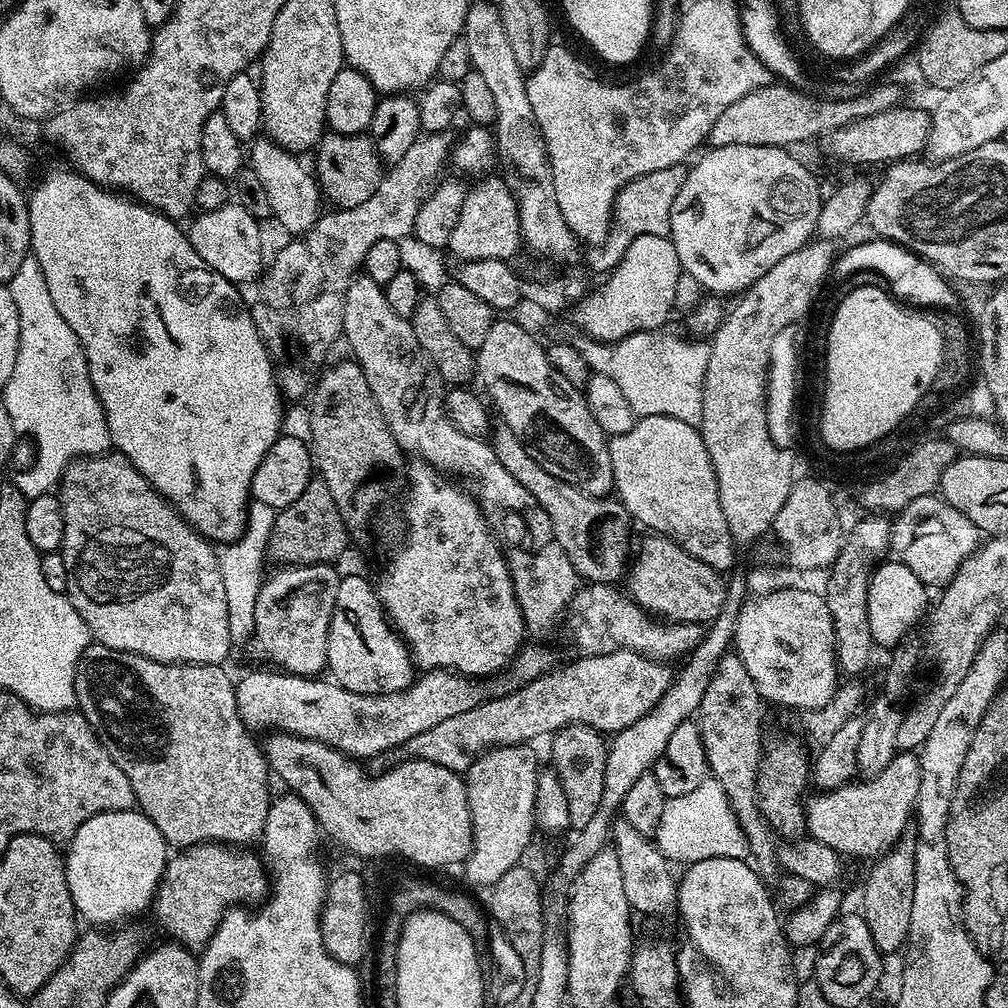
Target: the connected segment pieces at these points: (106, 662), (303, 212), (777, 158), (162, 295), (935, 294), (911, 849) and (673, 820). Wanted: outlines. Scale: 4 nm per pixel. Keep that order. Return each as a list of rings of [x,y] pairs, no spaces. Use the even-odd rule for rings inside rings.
[[[95,642],[89,643],[88,649],[82,654],[82,658],[76,667],[76,702],[78,710],[90,722],[96,737],[102,742],[102,746],[114,758],[118,770],[130,778],[132,795],[139,811],[158,826],[158,830],[163,834],[169,849],[183,850],[193,848],[196,844],[226,844],[229,846],[252,846],[252,843],[259,841],[264,834],[264,823],[268,813],[270,795],[268,796],[268,776],[270,769],[268,760],[264,757],[261,745],[252,741],[253,733],[245,728],[242,718],[238,714],[238,704],[236,702],[236,686],[233,677],[228,677],[224,673],[225,669],[219,664],[163,664],[145,656],[130,654],[129,652],[119,652],[113,648],[107,648],[104,644]],[[100,678],[100,684],[104,688],[116,688],[116,696],[108,700],[113,712],[103,712],[102,709],[92,709],[92,680]]]
[[[257,138],[250,144],[250,166],[254,174],[266,189],[266,198],[270,198],[270,210],[288,234],[303,234],[313,228],[322,215],[322,193],[316,177],[299,164],[297,157],[282,146],[273,144],[267,138]]]
[[[722,146],[721,148],[709,147],[707,151],[708,153],[696,165],[691,165],[688,168],[686,182],[682,182],[682,190],[678,190],[678,198],[674,198],[674,206],[670,214],[670,239],[674,250],[678,250],[681,269],[687,275],[689,272],[708,291],[705,293],[725,298],[724,296],[730,295],[731,292],[743,293],[754,282],[758,282],[758,278],[762,278],[762,274],[766,274],[766,270],[770,270],[770,266],[782,262],[782,258],[786,258],[786,254],[794,254],[794,250],[798,250],[803,244],[807,244],[813,239],[822,203],[822,191],[820,192],[820,184],[816,181],[815,174],[798,157],[791,156],[791,151],[788,148],[779,148],[778,146]]]
[[[64,168],[50,169],[45,174],[44,181],[27,197],[32,231],[30,252],[38,258],[42,266],[46,290],[50,290],[50,298],[58,314],[62,314],[66,326],[70,326],[70,330],[84,348],[90,370],[90,382],[104,407],[112,448],[121,452],[151,482],[154,490],[158,490],[180,511],[180,516],[191,528],[195,528],[213,542],[236,541],[247,526],[254,470],[258,470],[258,465],[262,458],[266,458],[270,446],[274,446],[276,439],[282,435],[282,393],[274,368],[272,372],[272,360],[268,357],[270,349],[260,337],[249,305],[246,300],[244,304],[243,298],[240,297],[241,289],[222,278],[222,274],[218,274],[210,266],[206,266],[202,258],[198,258],[194,246],[190,246],[185,229],[179,228],[176,225],[179,223],[173,217],[163,216],[147,204],[141,204],[115,190],[105,190],[93,180],[81,176],[79,172]]]
[[[871,238],[868,242],[843,250],[833,260],[831,281],[842,282],[858,272],[872,270],[886,278],[889,291],[903,303],[916,308],[950,308],[956,296],[948,284],[949,279],[935,265],[891,240]]]
[[[912,838],[897,840],[889,852],[885,852],[871,865],[864,880],[864,908],[862,915],[870,934],[882,954],[896,952],[910,940],[910,918],[914,906],[914,856],[916,842]]]
[[[713,778],[700,780],[690,794],[678,794],[665,799],[654,839],[662,855],[669,862],[680,863],[680,866],[693,864],[702,858],[749,859],[746,834],[731,808],[730,798],[722,788],[722,783]]]

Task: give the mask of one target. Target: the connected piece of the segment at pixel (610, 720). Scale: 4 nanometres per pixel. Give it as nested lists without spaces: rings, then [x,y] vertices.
[[[619,648],[597,656],[581,655],[579,659],[565,668],[553,667],[537,680],[529,680],[513,692],[493,695],[485,699],[483,704],[462,714],[454,714],[454,718],[446,718],[446,722],[438,722],[438,726],[430,726],[430,730],[422,734],[414,734],[414,738],[410,738],[402,746],[403,755],[414,760],[434,762],[438,766],[446,766],[446,770],[464,774],[483,752],[489,752],[492,748],[505,748],[511,744],[527,745],[532,742],[528,740],[536,740],[539,736],[551,737],[569,724],[588,724],[601,734],[615,734],[626,730],[626,726],[634,726],[638,718],[650,714],[662,694],[666,694],[674,675],[667,663],[654,660],[651,656],[643,656],[629,648]]]

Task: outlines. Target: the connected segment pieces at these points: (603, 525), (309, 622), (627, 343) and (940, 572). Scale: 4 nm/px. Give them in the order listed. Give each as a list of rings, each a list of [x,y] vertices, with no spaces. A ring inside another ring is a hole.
[[[500,422],[493,427],[490,443],[494,454],[498,454],[498,462],[502,462],[502,466],[506,466],[506,470],[510,470],[510,474],[514,474],[514,478],[518,478],[518,482],[522,482],[522,486],[526,486],[530,494],[534,494],[534,502],[542,506],[542,510],[550,518],[554,538],[569,555],[579,579],[588,584],[615,585],[623,581],[630,567],[630,517],[619,499],[591,496],[570,486],[570,482],[562,482],[562,478],[554,478],[554,474],[538,466],[518,435],[506,424]]]
[[[290,564],[280,566],[275,569],[276,573],[272,577],[270,575],[263,581],[260,586],[260,593],[257,595],[257,605],[254,606],[254,622],[256,629],[254,633],[254,643],[256,648],[269,660],[269,665],[275,666],[277,669],[283,670],[293,676],[310,676],[319,677],[328,666],[328,635],[330,634],[330,618],[334,614],[334,602],[338,598],[338,586],[340,585],[341,573],[335,572],[332,564]]]
[[[668,331],[636,332],[617,341],[596,340],[576,334],[570,342],[586,359],[593,373],[606,374],[614,379],[637,417],[668,416],[698,426],[711,345],[704,340],[686,339]]]
[[[936,494],[914,498],[914,502],[910,502],[910,506],[906,506],[901,512],[895,513],[894,519],[891,521],[890,548],[895,559],[910,566],[910,570],[914,570],[914,574],[918,574],[918,578],[929,586],[935,586],[935,584],[943,586],[950,583],[956,577],[962,564],[972,556],[981,543],[982,533],[979,528],[974,526],[974,522],[970,522],[970,518],[966,518],[966,514],[954,510],[954,506],[950,506]]]

